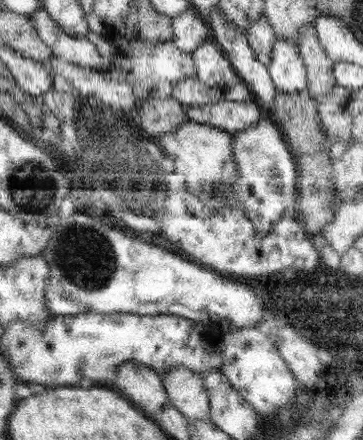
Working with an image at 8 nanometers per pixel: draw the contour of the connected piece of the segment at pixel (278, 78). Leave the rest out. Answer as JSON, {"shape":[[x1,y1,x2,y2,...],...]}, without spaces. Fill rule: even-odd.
{"shape":[[278,39,267,67,277,91,289,94,308,88,306,68,297,43]]}

